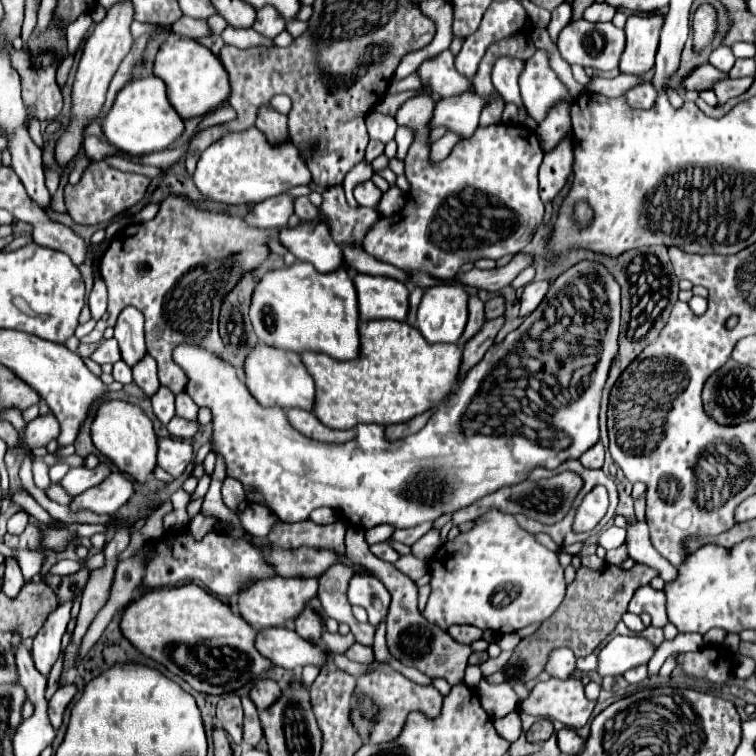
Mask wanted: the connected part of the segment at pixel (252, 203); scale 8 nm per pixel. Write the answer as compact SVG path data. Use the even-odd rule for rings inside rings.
M251 126L243 132L225 134L221 140L203 150L193 174L193 182L199 192L213 202L221 202L227 206L245 204L247 212L251 212L259 202L271 196L283 194L301 184L309 184L311 172L291 138L279 144L269 144L261 130Z

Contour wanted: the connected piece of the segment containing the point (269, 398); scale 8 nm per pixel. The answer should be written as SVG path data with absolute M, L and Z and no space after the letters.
M259 342L245 356L243 370L245 370L245 386L261 406L279 406L283 410L289 410L289 408L313 410L315 384L307 374L307 370L303 368L299 354L291 350L279 350Z

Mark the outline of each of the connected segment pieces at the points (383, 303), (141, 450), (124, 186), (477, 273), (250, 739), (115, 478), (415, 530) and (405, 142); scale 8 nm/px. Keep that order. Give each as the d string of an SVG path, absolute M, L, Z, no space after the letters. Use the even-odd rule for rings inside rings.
M355 274L353 284L357 290L359 318L375 320L405 320L409 312L409 290L403 282L387 276Z
M109 400L103 402L93 418L91 424L91 440L95 448L105 454L121 472L127 476L145 482L147 476L153 474L153 468L157 466L155 454L157 454L157 436L153 432L153 424L147 418L147 414L125 400Z
M91 162L91 166L85 170L83 178L71 186L65 186L65 206L73 222L77 224L101 224L101 222L111 222L115 216L123 214L127 208L137 204L149 186L151 178L133 174L133 172L121 172L107 162Z
M517 254L507 266L503 268L493 268L493 270L479 270L473 268L469 272L459 272L453 280L463 286L471 286L477 290L487 290L487 292L497 292L505 286L511 284L511 280L531 264L531 256Z
M241 698L243 710L245 710L245 726L243 726L243 742L249 746L257 746L257 742L263 738L263 728L257 716L257 708L251 702L251 698Z
M113 472L99 486L75 496L71 508L89 508L97 514L115 514L133 496L133 482L121 472Z
M423 522L419 526L413 526L413 528L405 528L405 530L395 530L393 534L393 540L397 542L403 542L407 546L413 546L423 534L429 532L429 522Z
M405 126L397 128L395 142L397 142L397 158L399 158L399 160L405 160L407 150L409 150L409 146L411 146L411 142L413 142L413 134L411 134L411 130L407 130Z

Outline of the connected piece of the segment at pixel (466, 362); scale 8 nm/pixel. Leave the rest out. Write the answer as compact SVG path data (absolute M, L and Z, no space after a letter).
M503 316L495 318L491 322L485 322L483 328L471 340L465 342L465 346L463 346L463 358L461 358L461 370L459 370L459 378L461 380L471 370L471 366L475 366L475 362L479 362L485 356L485 352L493 346L493 340L495 340L497 332L501 330L503 322L505 322Z

